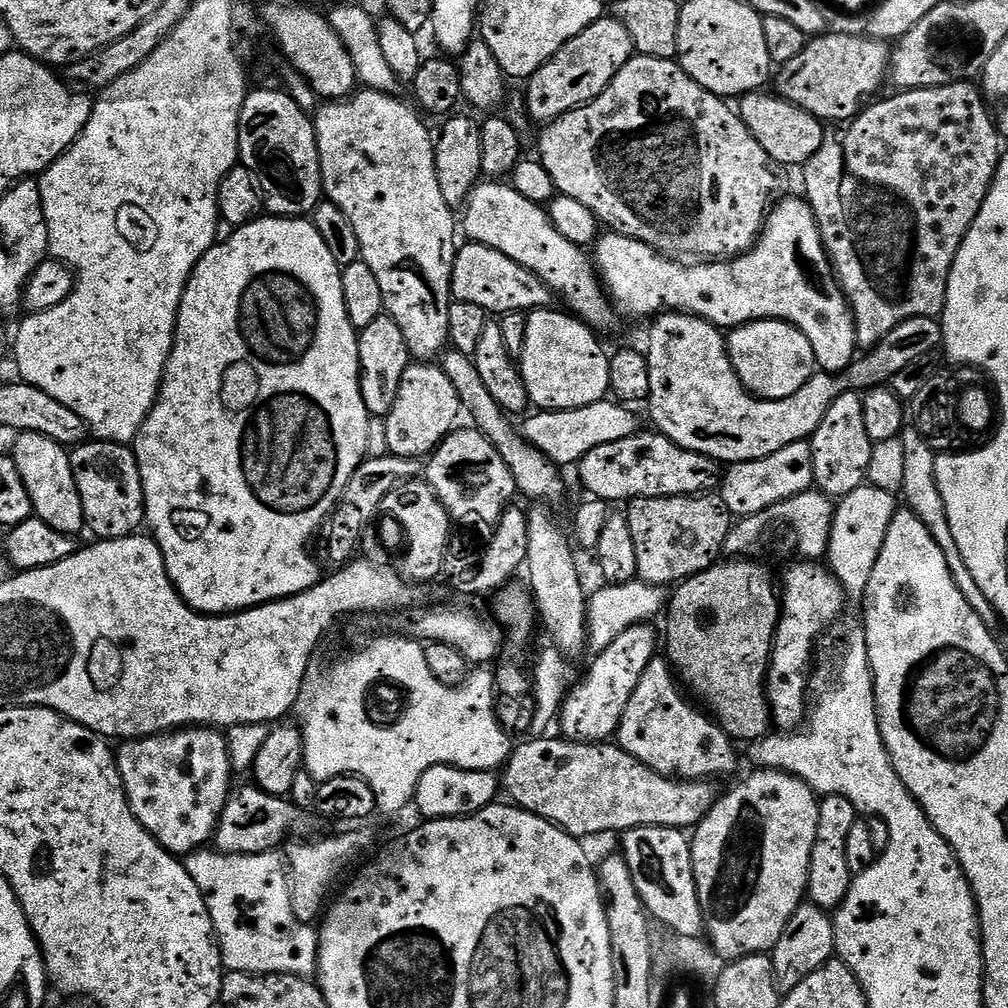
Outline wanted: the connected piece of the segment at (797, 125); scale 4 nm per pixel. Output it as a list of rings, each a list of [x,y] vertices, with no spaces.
[[[767,91],[749,92],[746,96],[739,97],[738,111],[742,122],[750,130],[750,134],[754,134],[754,138],[758,142],[758,146],[762,146],[762,150],[766,150],[766,154],[777,165],[797,164],[803,166],[807,161],[818,153],[818,148],[822,146],[825,125],[816,116],[811,116],[806,110],[802,110],[797,104],[790,103],[789,100],[783,100],[780,96],[769,94]]]

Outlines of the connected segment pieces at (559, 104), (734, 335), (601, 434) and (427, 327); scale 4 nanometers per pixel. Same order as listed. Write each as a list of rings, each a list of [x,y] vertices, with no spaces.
[[[601,18],[594,21],[578,34],[578,38],[566,42],[566,46],[562,46],[562,50],[550,57],[527,81],[529,114],[539,122],[547,122],[590,103],[610,86],[618,70],[622,70],[633,55],[630,30],[626,30],[620,20]]]
[[[755,320],[727,333],[730,362],[747,391],[760,400],[790,398],[817,371],[810,342],[783,320]]]
[[[605,398],[590,406],[546,412],[533,411],[523,417],[522,434],[542,454],[546,454],[558,466],[564,464],[579,465],[583,456],[590,454],[597,446],[606,446],[606,442],[622,442],[622,438],[630,438],[641,431],[642,424],[635,416],[633,409],[623,402]]]
[[[364,88],[346,100],[325,103],[324,109],[314,116],[316,141],[324,196],[350,218],[350,226],[358,234],[360,259],[378,278],[386,315],[398,322],[409,357],[416,362],[432,362],[449,347],[448,305],[453,303],[452,267],[458,251],[458,216],[442,198],[442,186],[438,186],[433,133],[428,133],[427,126],[416,117],[417,109],[411,103],[403,104],[400,98],[390,92]]]

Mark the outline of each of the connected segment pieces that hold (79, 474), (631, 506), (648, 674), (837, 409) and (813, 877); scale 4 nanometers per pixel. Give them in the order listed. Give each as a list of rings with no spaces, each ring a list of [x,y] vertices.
[[[93,439],[70,452],[72,468],[76,472],[78,494],[82,498],[84,523],[87,531],[100,540],[121,540],[141,531],[145,523],[144,483],[136,453],[129,445],[114,444],[110,440]]]
[[[716,494],[699,496],[655,496],[633,500],[627,505],[630,534],[634,534],[634,546],[638,550],[637,577],[650,584],[675,586],[711,568],[721,559],[723,544],[731,530],[734,517]]]
[[[667,659],[652,660],[650,666],[646,666],[642,678],[638,678],[638,686],[634,686],[630,702],[626,702],[626,710],[620,719],[619,747],[654,771],[678,780],[712,780],[717,778],[716,776],[730,775],[736,768],[737,745],[720,729],[720,725],[711,715],[705,714],[699,707],[691,708],[684,701],[683,695],[685,696],[685,693]]]
[[[846,392],[834,399],[810,439],[810,472],[817,489],[836,500],[856,491],[867,481],[873,445],[866,434],[863,395]]]
[[[825,796],[820,800],[820,817],[818,818],[818,834],[814,842],[814,850],[810,854],[810,870],[808,871],[807,899],[825,910],[835,910],[846,898],[854,874],[850,870],[850,862],[846,862],[846,838],[850,838],[850,830],[855,826],[858,813],[855,806],[841,796]]]

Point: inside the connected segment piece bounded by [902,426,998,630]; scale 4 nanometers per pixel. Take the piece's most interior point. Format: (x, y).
(919, 485)

